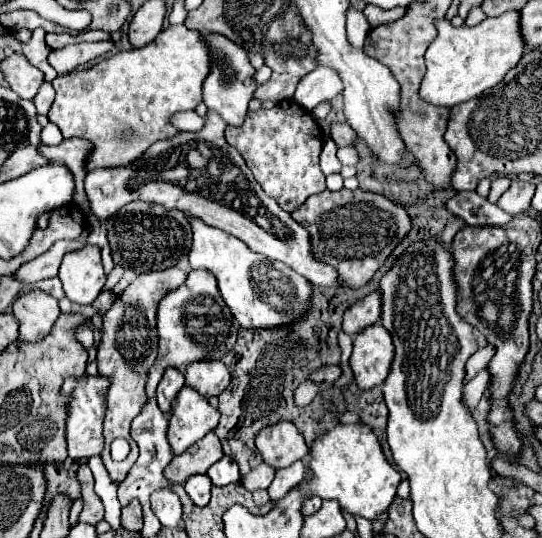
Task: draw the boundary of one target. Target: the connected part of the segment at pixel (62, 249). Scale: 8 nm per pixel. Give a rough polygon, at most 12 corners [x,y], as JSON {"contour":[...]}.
{"contour":[[58,241],[16,271],[22,283],[56,277],[62,257],[80,241]]}

